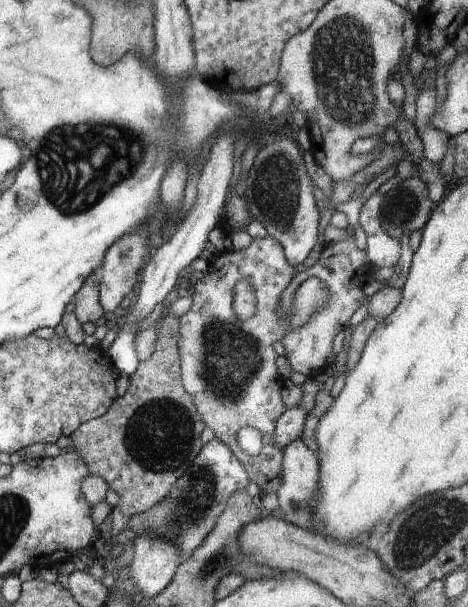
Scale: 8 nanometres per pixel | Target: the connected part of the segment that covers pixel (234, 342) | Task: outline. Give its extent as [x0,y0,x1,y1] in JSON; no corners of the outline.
[179,235,330,496]

